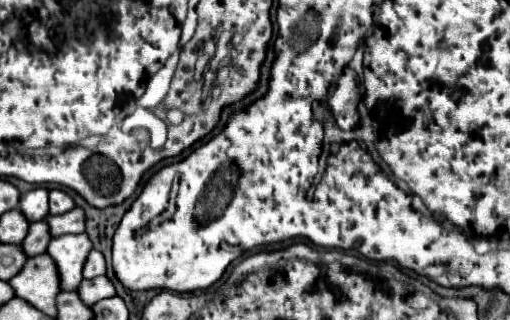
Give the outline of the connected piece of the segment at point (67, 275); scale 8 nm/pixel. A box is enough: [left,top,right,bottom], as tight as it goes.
[47,234,91,290]

